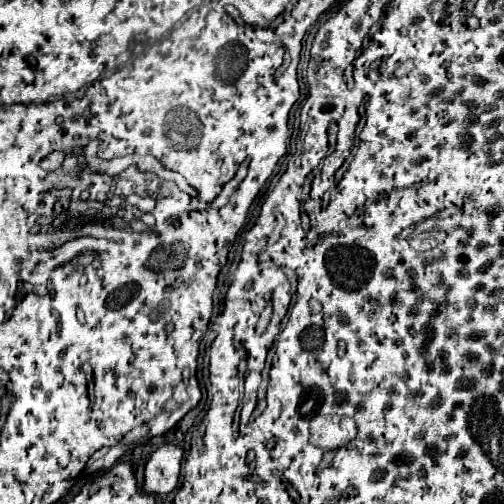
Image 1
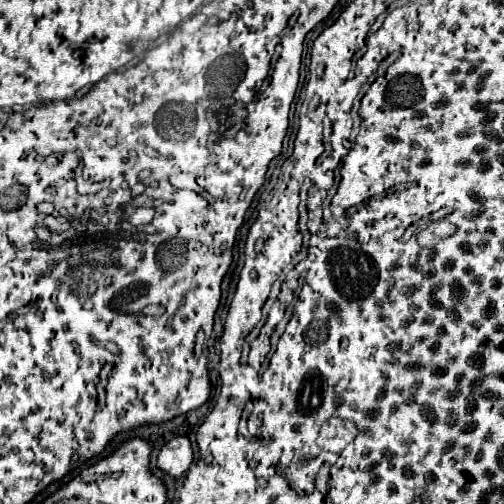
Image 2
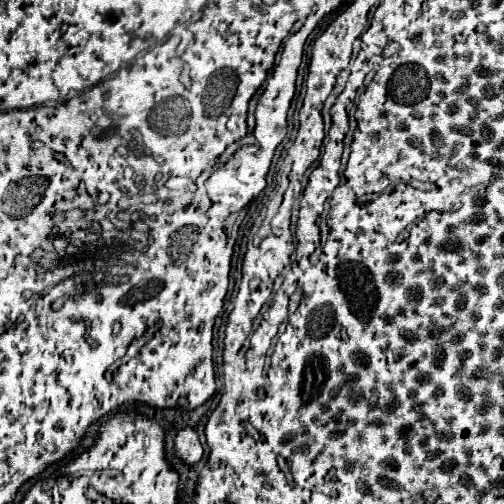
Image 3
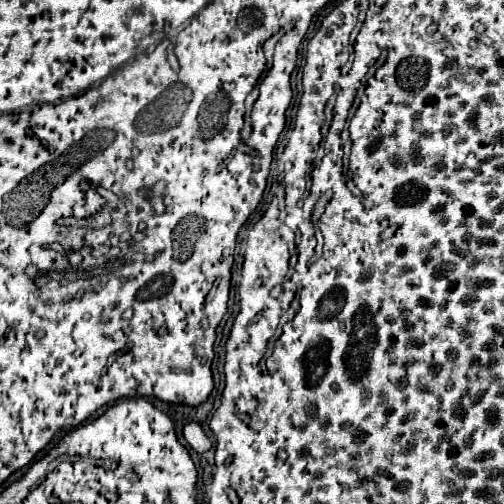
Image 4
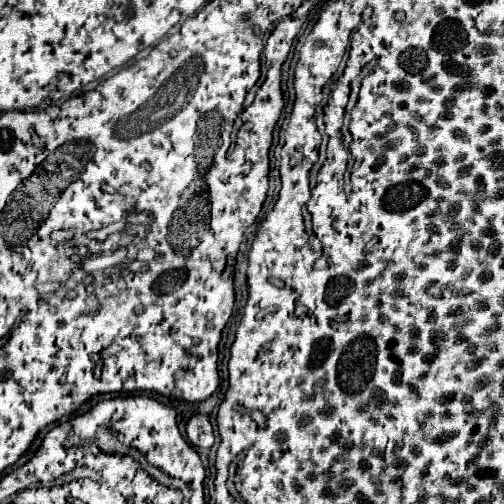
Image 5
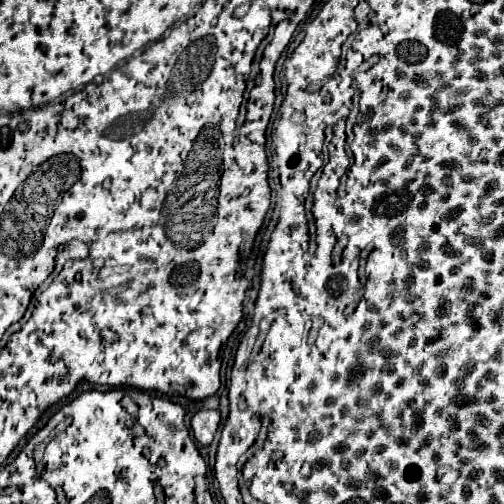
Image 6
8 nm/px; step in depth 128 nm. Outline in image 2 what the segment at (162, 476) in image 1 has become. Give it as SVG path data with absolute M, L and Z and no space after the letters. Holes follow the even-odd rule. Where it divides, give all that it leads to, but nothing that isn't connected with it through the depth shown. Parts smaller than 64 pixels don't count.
M176 436L160 450L156 466L164 474L168 474L172 478L178 478L180 474L184 474L190 468L192 460L194 460L194 456L192 456L190 440L186 436Z

